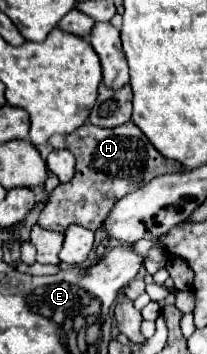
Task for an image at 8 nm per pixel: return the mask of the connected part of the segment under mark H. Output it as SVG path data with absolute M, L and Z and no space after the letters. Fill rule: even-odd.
M86 122L76 132L66 136L52 136L48 142L52 148L70 150L76 156L74 178L66 184L60 184L50 194L48 204L38 218L38 224L52 232L66 232L66 228L72 224L96 230L102 226L104 218L122 196L142 184L148 184L156 176L182 170L176 160L166 160L134 122L126 122L116 128L96 128L94 124Z

